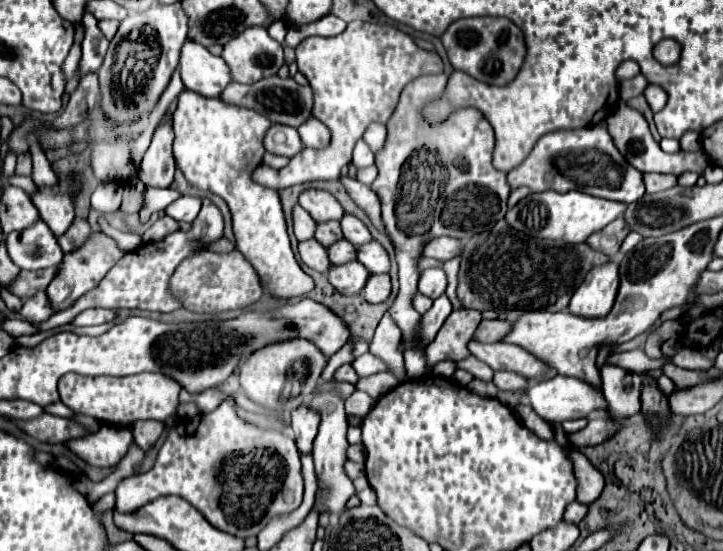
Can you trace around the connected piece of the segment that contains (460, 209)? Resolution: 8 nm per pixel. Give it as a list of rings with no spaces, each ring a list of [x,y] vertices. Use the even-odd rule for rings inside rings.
[[[446,74],[420,76],[402,90],[400,102],[386,124],[386,142],[382,150],[376,152],[378,176],[370,186],[382,202],[382,220],[396,246],[400,292],[390,304],[388,314],[406,340],[412,340],[420,324],[420,314],[412,308],[412,296],[416,294],[420,276],[416,266],[420,248],[438,236],[466,242],[470,236],[502,220],[508,210],[506,200],[510,196],[510,186],[506,182],[506,172],[492,166],[494,132],[482,112],[476,108],[462,108],[438,126],[426,124],[420,116],[420,110],[428,102],[442,96],[446,82]]]

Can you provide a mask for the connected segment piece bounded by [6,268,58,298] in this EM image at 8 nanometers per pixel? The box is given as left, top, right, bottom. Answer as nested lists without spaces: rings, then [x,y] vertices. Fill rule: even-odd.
[[[46,268],[42,272],[26,272],[26,270],[22,270],[18,274],[18,280],[14,280],[14,284],[6,286],[6,290],[10,290],[12,294],[16,294],[20,298],[28,298],[36,290],[44,290],[52,282],[56,270],[58,268]]]

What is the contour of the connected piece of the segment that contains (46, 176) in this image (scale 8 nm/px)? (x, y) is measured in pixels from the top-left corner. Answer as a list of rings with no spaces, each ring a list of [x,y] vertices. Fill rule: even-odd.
[[[30,136],[30,154],[34,160],[34,172],[32,172],[32,180],[36,186],[54,186],[58,182],[56,174],[50,168],[50,162],[46,160],[40,144],[36,138]]]

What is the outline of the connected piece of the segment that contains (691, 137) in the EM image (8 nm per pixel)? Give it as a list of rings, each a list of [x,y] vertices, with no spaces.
[[[686,132],[682,138],[680,138],[680,146],[682,150],[700,150],[700,134],[698,132]]]

